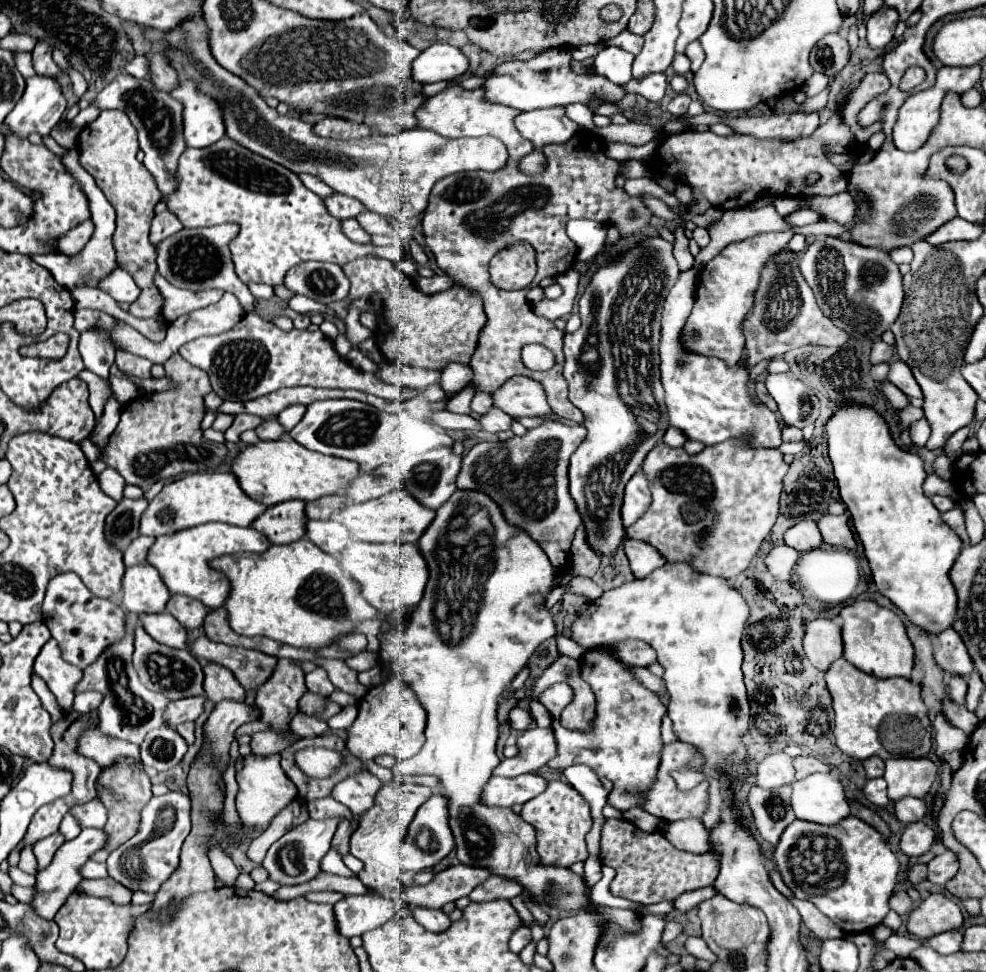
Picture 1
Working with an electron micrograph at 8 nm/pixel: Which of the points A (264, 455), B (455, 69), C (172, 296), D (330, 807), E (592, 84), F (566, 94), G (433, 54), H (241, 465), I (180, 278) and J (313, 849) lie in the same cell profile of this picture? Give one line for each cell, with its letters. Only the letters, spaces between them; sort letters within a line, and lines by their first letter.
A H
B G
C
D
E F
I
J

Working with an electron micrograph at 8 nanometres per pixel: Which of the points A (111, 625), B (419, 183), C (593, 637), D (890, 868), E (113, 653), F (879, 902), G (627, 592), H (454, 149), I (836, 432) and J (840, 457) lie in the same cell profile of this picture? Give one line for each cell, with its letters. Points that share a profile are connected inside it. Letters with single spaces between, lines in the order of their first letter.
A
B H
C G
D F
E
I J

